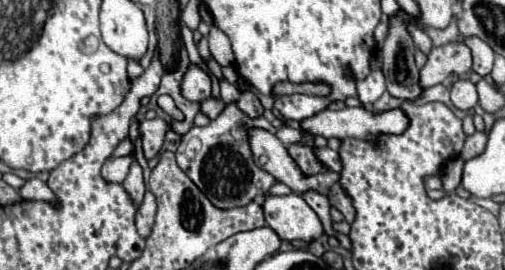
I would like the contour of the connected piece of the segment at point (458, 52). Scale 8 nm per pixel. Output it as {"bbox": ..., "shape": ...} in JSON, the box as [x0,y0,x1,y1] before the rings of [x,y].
{"bbox":[421,41,471,87],"shape":[[[465,41],[447,43],[443,47],[433,47],[425,69],[421,69],[421,87],[429,87],[429,77],[449,77],[449,75],[467,75],[471,71],[471,49]]]}

